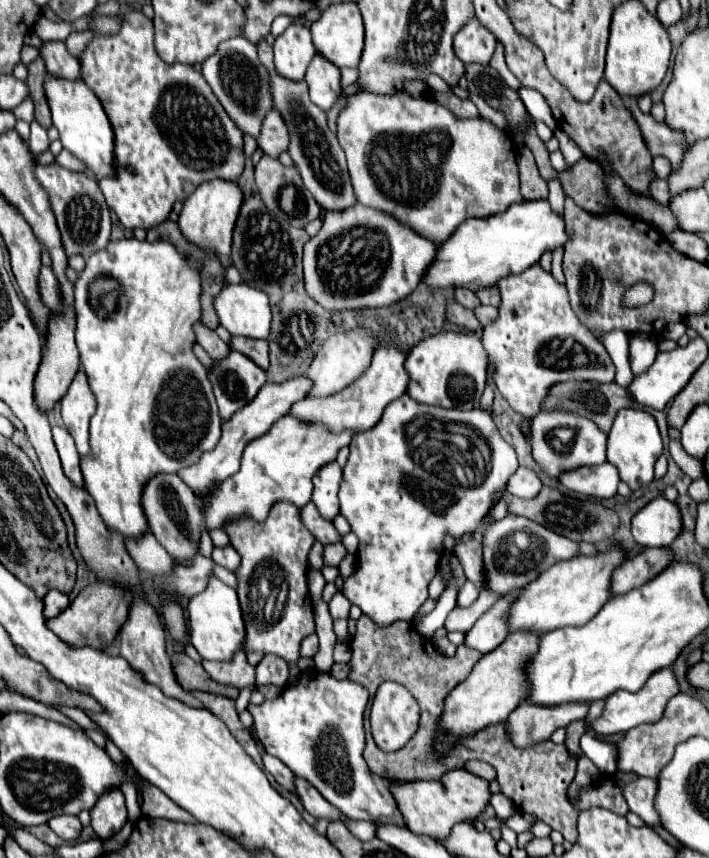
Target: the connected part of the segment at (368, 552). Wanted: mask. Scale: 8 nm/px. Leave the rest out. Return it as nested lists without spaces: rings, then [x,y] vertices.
[[[402,395],[400,399],[392,401],[380,423],[376,427],[354,435],[350,443],[350,457],[344,467],[344,481],[340,485],[340,515],[346,517],[350,523],[352,533],[356,533],[360,545],[358,545],[358,569],[354,575],[350,575],[344,581],[342,593],[350,599],[350,603],[358,605],[362,613],[366,613],[374,623],[378,625],[390,625],[398,619],[410,621],[414,613],[422,607],[422,603],[428,599],[428,583],[432,581],[438,563],[444,555],[444,537],[460,537],[464,533],[476,531],[480,519],[490,511],[492,507],[492,495],[498,491],[510,475],[518,469],[518,459],[514,449],[502,441],[500,437],[488,437],[488,445],[492,447],[492,467],[486,475],[482,485],[475,487],[452,487],[450,483],[444,483],[442,479],[436,479],[436,475],[424,471],[420,463],[414,463],[410,451],[412,451],[412,431],[416,431],[416,419],[456,419],[452,415],[460,415],[458,421],[464,423],[464,411],[448,411],[442,407],[430,407],[420,405],[412,401],[408,395]]]

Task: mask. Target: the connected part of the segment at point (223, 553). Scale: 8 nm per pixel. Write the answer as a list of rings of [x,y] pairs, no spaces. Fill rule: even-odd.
[[[216,547],[212,553],[212,559],[216,561],[216,565],[226,567],[228,571],[236,571],[236,567],[240,567],[240,555],[234,551],[234,547]]]

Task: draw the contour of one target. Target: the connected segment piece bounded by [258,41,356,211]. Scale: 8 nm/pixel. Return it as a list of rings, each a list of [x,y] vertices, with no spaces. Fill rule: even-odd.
[[[266,41],[258,43],[258,55],[260,61],[268,67],[270,75],[272,75],[272,93],[274,93],[274,109],[278,109],[288,125],[290,131],[290,147],[288,153],[292,155],[302,179],[304,179],[304,187],[314,195],[314,199],[318,201],[318,205],[322,209],[336,209],[342,211],[346,207],[352,207],[356,203],[356,197],[352,193],[352,185],[350,185],[350,177],[348,177],[348,169],[346,169],[346,157],[342,147],[338,145],[336,135],[332,135],[332,131],[326,125],[326,113],[320,111],[320,107],[316,107],[310,101],[308,95],[308,85],[306,81],[288,81],[280,75],[276,75],[274,65],[272,65],[272,47],[266,45]]]

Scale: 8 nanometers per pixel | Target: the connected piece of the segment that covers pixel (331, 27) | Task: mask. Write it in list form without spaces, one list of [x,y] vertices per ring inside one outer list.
[[[342,1],[330,5],[322,17],[310,27],[312,31],[312,43],[316,51],[320,51],[328,61],[332,61],[336,67],[356,67],[360,61],[360,53],[364,47],[364,23],[360,19],[360,9],[356,7],[356,1]]]

